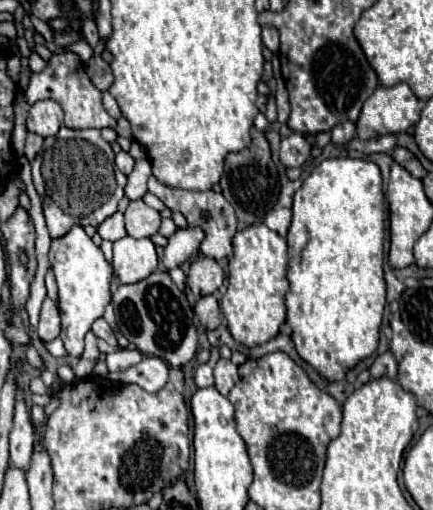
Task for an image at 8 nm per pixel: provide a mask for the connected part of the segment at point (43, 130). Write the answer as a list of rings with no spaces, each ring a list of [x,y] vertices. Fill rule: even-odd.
[[[39,100],[29,108],[27,130],[35,132],[43,138],[55,136],[63,124],[63,110],[53,100]]]

